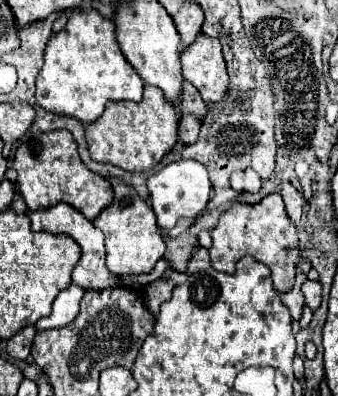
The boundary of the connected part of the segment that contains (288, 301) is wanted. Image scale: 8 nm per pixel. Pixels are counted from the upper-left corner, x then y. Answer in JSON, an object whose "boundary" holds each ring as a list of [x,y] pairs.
{"boundary":[[[297,267],[297,281],[293,285],[291,291],[280,294],[280,299],[287,305],[287,309],[291,311],[291,317],[293,319],[299,319],[301,317],[301,309],[303,309],[303,293],[301,293],[301,283],[307,279],[307,275]]]}

